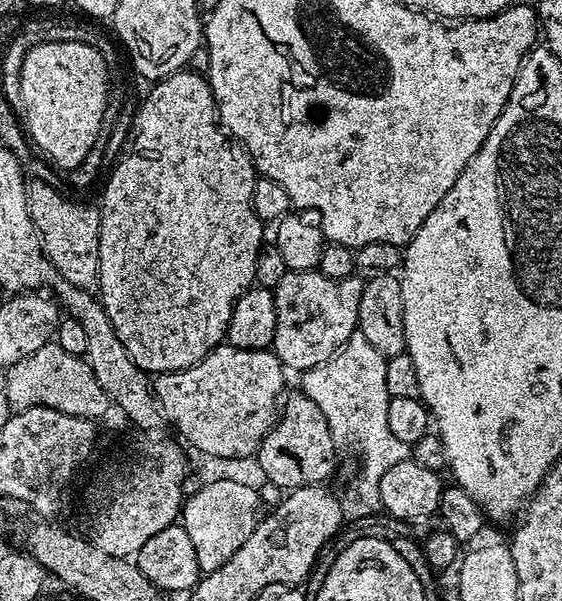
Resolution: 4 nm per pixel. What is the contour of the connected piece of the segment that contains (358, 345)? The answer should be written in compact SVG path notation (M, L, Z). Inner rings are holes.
M356 330L351 334L349 341L327 363L314 367L309 371L302 372L302 392L316 402L317 407L329 421L331 435L337 441L343 442L357 455L361 461L361 480L357 483L357 493L364 507L371 511L381 511L383 506L382 480L397 464L410 458L411 447L398 440L393 433L389 433L389 401L388 393L388 367L387 359L370 345L363 333Z

